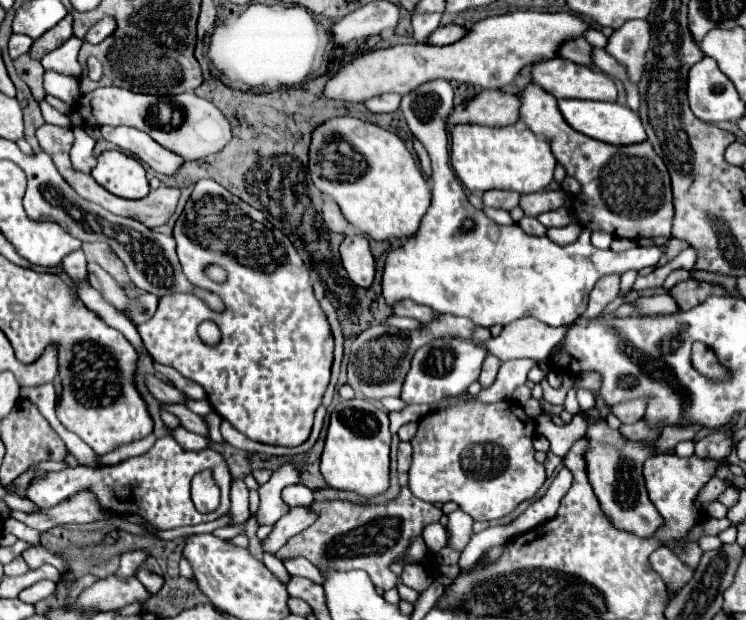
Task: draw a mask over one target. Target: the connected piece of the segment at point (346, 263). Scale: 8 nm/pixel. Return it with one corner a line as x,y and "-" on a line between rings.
346,236
340,244
340,256
348,278
360,288
370,288
374,282
376,268
368,240
364,236

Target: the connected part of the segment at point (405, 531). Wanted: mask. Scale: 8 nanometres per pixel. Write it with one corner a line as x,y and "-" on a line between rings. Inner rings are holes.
400,442
398,446
398,476
400,476
400,496
394,502
388,502
384,506
362,506
362,504
350,504
350,502
314,502
312,512
316,514
314,524
310,524
306,530
300,534
292,536
288,544
284,544
278,552
276,558
286,562
294,560
298,556
304,556
310,560
316,568
324,566
330,570
354,570
360,568
364,570
374,586
382,590
390,590
398,584
398,576
390,570
392,562
398,556
404,556
408,552
408,546
412,544
414,538
422,536
422,530
438,522
442,518
442,510
436,508
430,502
424,502
416,496
412,496
408,488
408,470
412,462
412,446
410,442

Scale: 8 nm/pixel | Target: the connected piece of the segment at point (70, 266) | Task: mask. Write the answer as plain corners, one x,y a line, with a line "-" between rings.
76,250
76,252
68,254
68,256
62,260
62,266
64,266
66,274
68,274
74,282
88,280
88,274
86,274
86,258
84,258
84,252
82,252
82,250

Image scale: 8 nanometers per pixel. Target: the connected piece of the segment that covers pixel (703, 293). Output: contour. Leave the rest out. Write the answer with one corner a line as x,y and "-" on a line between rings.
688,280
686,284
678,284
672,288
672,296
676,298
680,310
688,310
688,308
694,308
696,304
704,302
708,296
712,294
726,294
720,286
714,286
714,284
706,284
706,282
698,282
698,280

